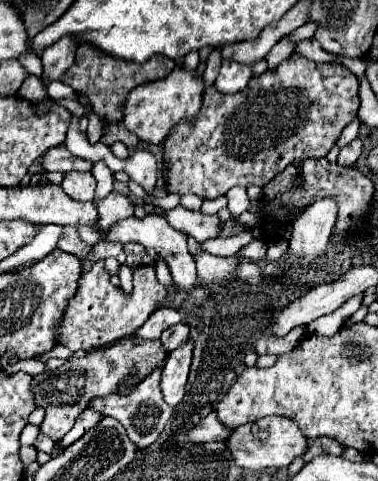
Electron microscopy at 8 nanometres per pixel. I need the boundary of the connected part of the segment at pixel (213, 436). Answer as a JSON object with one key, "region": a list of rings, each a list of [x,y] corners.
{"region":[[[212,410],[202,422],[200,426],[192,428],[188,438],[192,442],[222,442],[228,440],[228,434],[232,432],[232,428],[224,428],[224,424],[220,424],[220,418],[216,416],[216,412]]]}

